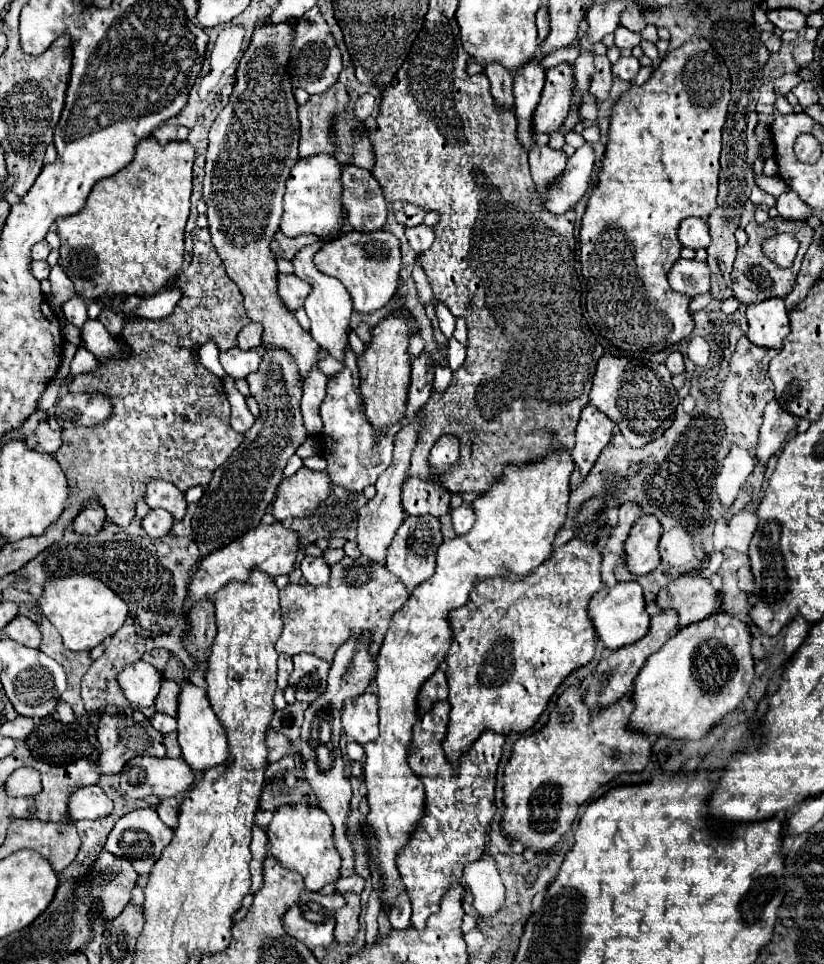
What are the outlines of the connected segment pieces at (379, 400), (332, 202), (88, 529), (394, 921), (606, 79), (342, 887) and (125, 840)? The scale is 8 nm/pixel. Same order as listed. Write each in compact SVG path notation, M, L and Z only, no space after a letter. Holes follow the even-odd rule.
M401 293L395 295L397 297L397 305L391 313L385 315L383 321L379 321L373 327L373 335L371 341L365 345L365 351L361 357L357 357L357 365L359 365L359 379L361 379L361 395L363 395L363 403L365 403L365 413L367 413L367 421L371 423L373 429L389 429L391 425L399 423L405 419L405 409L407 409L407 397L409 397L409 385L411 385L411 357L409 357L409 337L411 337L411 321L407 319L407 315L411 313L405 305L405 297Z
M317 153L313 157L301 159L287 179L287 191L283 199L283 217L281 231L287 237L297 237L303 233L313 233L317 237L339 235L343 227L343 209L341 209L341 165L329 153Z
M95 501L87 503L83 511L73 521L73 531L79 535L95 535L101 531L105 521L105 511Z
M403 891L403 895L399 897L399 903L395 903L391 915L389 915L389 921L391 921L391 927L395 931L403 931L407 929L411 923L409 923L409 917L411 917L411 901L407 899L407 893Z
M603 55L595 57L595 79L591 81L591 93L595 95L597 101L607 101L609 99L609 91L613 85L613 75L611 75L611 63L609 59Z
M351 875L351 877L345 877L345 879L339 879L337 883L335 883L335 893L339 893L339 895L343 895L343 893L347 893L347 891L353 891L353 893L361 893L363 891L363 879L359 877L359 875Z
M147 807L147 809L135 809L131 813L125 813L123 817L119 817L117 823L115 823L115 827L111 829L111 833L109 833L103 849L109 851L109 853L113 853L113 855L117 855L117 857L127 859L133 865L133 869L135 869L137 875L149 875L151 869L153 869L153 865L161 857L163 849L171 843L171 839L173 839L173 831L159 819L159 815L157 815L155 809ZM145 835L149 837L149 845L143 845L145 843Z

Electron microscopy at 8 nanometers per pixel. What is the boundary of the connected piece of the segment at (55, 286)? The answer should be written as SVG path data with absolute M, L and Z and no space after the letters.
M55 265L51 269L49 283L51 283L51 293L53 293L53 299L55 299L55 307L61 307L75 293L71 279L65 275L61 265Z

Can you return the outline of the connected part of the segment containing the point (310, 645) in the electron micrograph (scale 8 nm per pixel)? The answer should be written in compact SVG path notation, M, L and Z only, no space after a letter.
M345 555L339 563L331 565L331 579L327 585L311 587L311 585L293 585L291 583L279 591L279 599L281 599L281 617L283 617L285 627L277 641L277 651L285 653L289 657L293 657L297 653L311 653L311 655L317 655L319 659L331 661L337 647L341 643L345 643L345 639L351 633L359 633L359 631L367 631L367 629L375 629L375 651L379 651L379 645L389 627L389 621L391 621L393 613L405 605L405 601L409 599L409 591L403 587L403 583L399 583L399 579L395 579L395 575L391 575L387 571L385 565L367 563L367 557L363 557L363 555L359 559L351 559Z

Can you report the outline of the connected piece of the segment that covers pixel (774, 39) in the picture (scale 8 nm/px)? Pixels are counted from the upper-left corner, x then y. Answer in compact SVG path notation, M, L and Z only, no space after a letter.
M761 33L761 41L763 41L763 45L771 51L771 53L777 53L779 51L779 47L781 47L781 39L775 35L775 33Z

